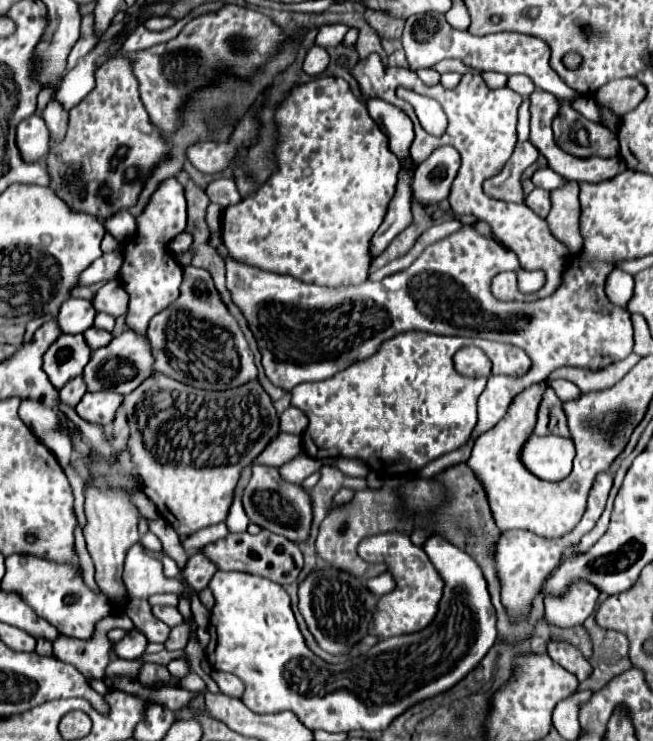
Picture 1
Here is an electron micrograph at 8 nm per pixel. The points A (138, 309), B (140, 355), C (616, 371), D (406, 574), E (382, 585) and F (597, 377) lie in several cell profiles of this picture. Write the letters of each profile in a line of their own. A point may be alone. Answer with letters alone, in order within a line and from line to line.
A
B
C F
D
E

